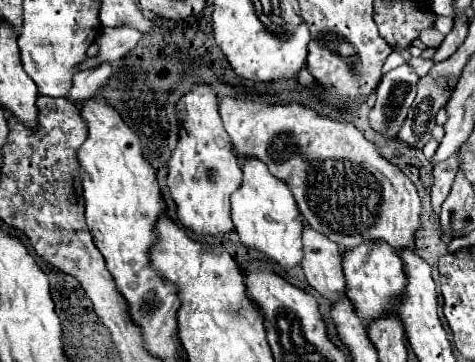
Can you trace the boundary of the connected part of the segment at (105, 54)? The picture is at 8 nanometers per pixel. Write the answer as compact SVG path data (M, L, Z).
M103 27L99 33L99 53L95 57L87 57L87 63L79 63L79 71L99 67L101 63L115 63L119 61L127 51L131 51L139 39L141 31L133 27Z

